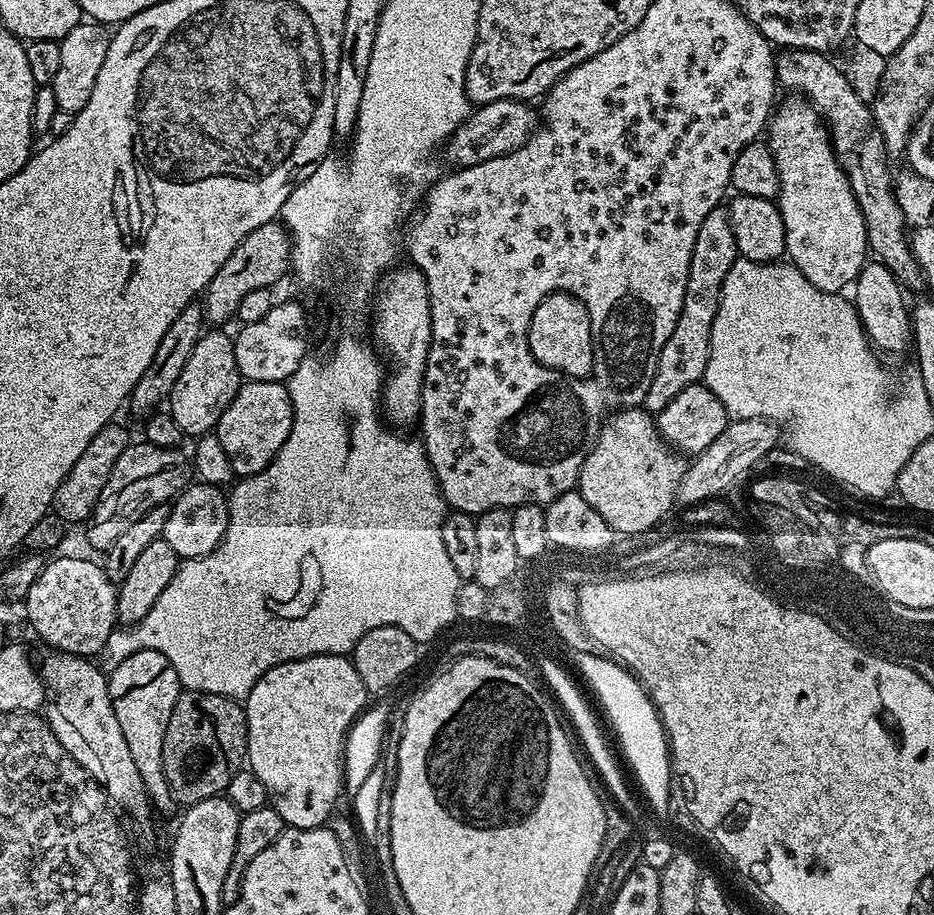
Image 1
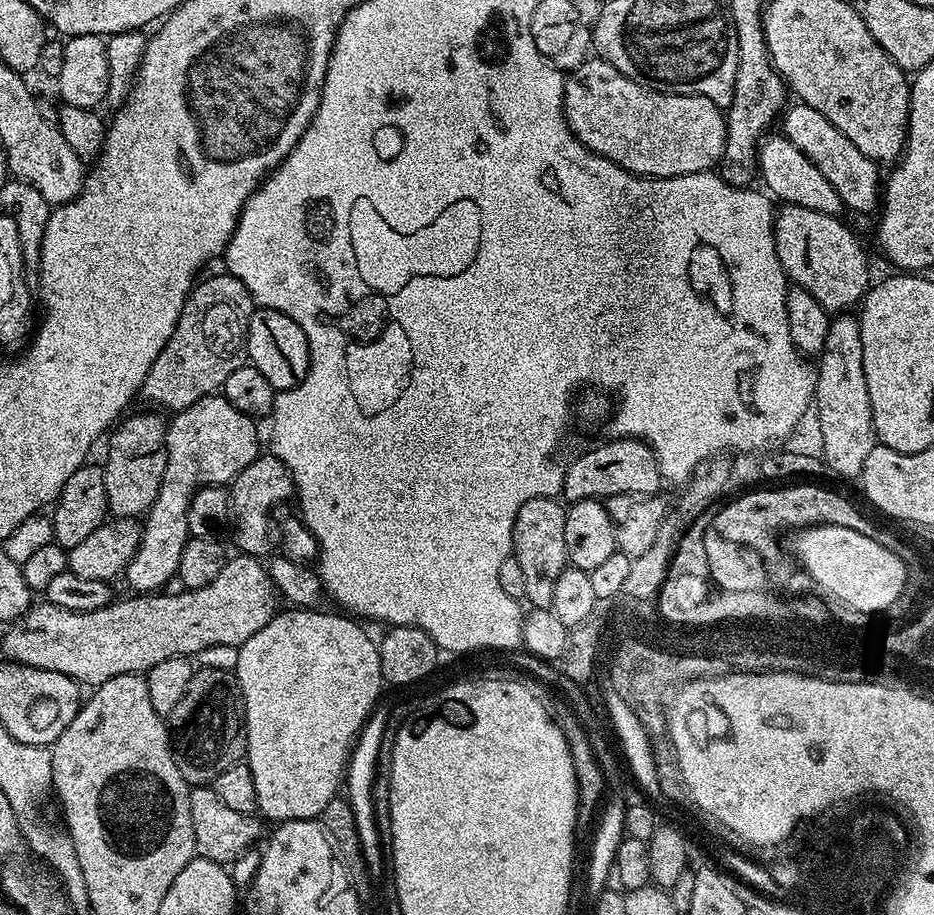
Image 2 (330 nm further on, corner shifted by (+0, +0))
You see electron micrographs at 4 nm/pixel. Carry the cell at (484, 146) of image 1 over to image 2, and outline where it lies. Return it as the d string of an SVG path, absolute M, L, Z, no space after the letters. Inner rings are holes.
M587 58L567 73L564 81L564 117L568 129L578 138L578 142L602 158L610 158L610 162L628 172L645 178L685 176L715 169L721 163L728 137L725 113L714 102L710 102L710 98L653 92L626 78L614 70L614 66L599 58Z

